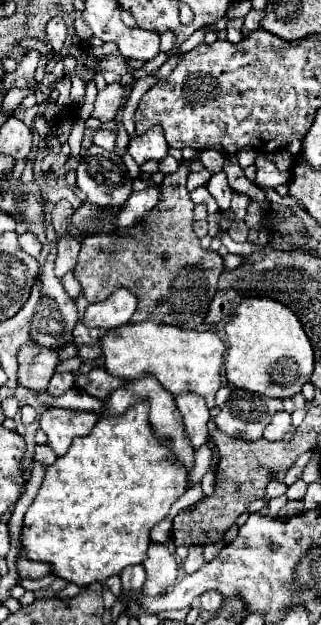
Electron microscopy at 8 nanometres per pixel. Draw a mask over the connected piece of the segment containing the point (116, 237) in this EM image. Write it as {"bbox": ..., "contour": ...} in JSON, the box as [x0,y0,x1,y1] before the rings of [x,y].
{"bbox":[74,157,222,329],"contour":[[[198,157],[182,159],[182,161],[180,161],[180,167],[178,167],[174,173],[170,173],[170,175],[164,177],[164,181],[162,181],[162,185],[160,185],[160,189],[162,189],[162,199],[160,199],[160,203],[158,203],[140,223],[136,223],[136,225],[132,225],[132,227],[126,227],[126,229],[116,229],[114,233],[108,233],[108,235],[98,235],[98,237],[96,237],[96,235],[88,235],[88,237],[84,237],[84,241],[82,241],[82,251],[80,251],[80,259],[78,259],[78,265],[76,265],[74,273],[76,273],[78,281],[80,281],[80,285],[82,285],[82,293],[84,293],[84,297],[88,299],[88,303],[104,301],[104,299],[106,299],[108,295],[112,295],[116,289],[124,287],[124,289],[130,289],[130,291],[138,297],[138,309],[136,309],[134,317],[130,319],[130,323],[162,321],[162,323],[166,323],[166,325],[176,325],[176,327],[182,327],[182,329],[200,329],[200,327],[202,327],[202,323],[204,323],[204,319],[206,319],[206,313],[208,313],[208,307],[210,307],[210,303],[212,303],[212,297],[214,297],[214,293],[216,293],[218,277],[220,277],[220,273],[222,273],[222,257],[220,257],[218,253],[214,253],[214,251],[204,251],[204,249],[200,247],[200,239],[198,239],[196,233],[192,231],[192,211],[194,211],[194,203],[190,201],[190,193],[188,193],[188,189],[186,189],[186,179],[188,179],[188,175],[192,173],[192,171],[190,171],[190,165],[192,165],[194,159],[198,159]]]}

